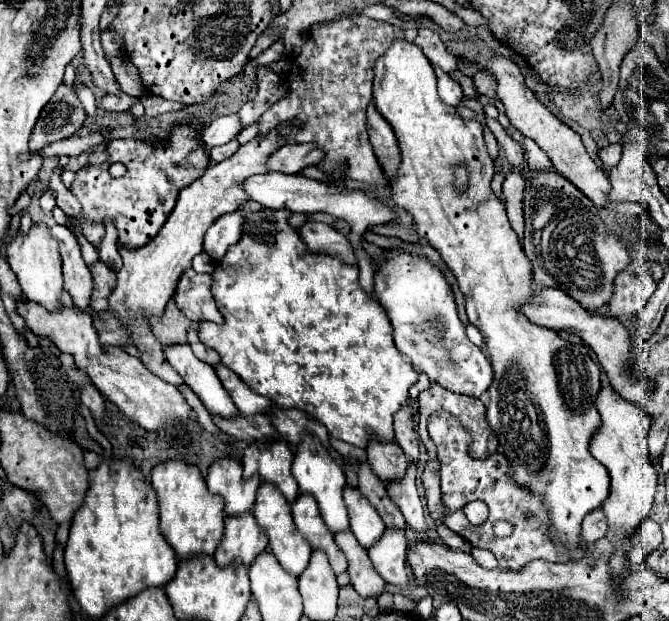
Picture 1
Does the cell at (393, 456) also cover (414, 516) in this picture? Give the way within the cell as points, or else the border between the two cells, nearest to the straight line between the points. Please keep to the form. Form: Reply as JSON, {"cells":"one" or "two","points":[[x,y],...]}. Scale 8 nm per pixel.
{"cells":"two","points":[[386,483],[388,483],[388,481],[393,481],[399,479],[400,477],[403,477],[404,473],[407,471],[407,466],[409,465],[410,461]]}

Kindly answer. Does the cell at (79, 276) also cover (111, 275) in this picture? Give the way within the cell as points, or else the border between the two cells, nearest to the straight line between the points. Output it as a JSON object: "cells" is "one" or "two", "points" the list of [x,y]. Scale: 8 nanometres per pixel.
{"cells":"two","points":[[88,266],[89,270],[91,271],[94,282],[90,307]]}

